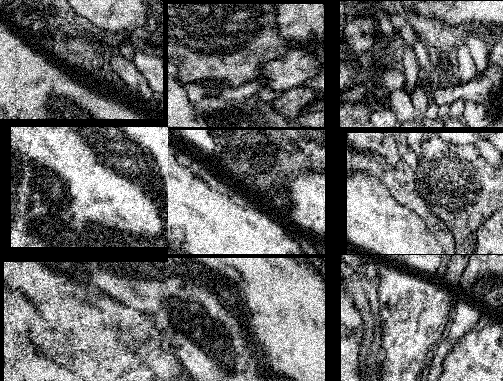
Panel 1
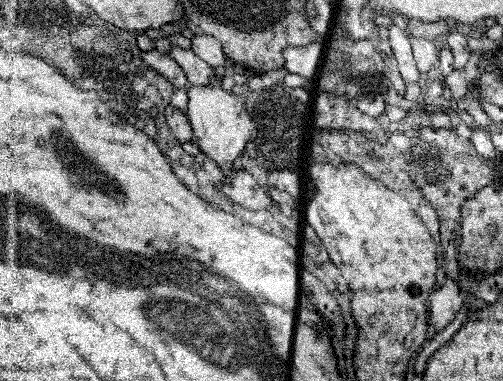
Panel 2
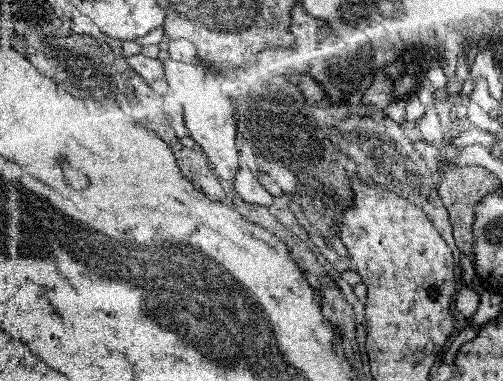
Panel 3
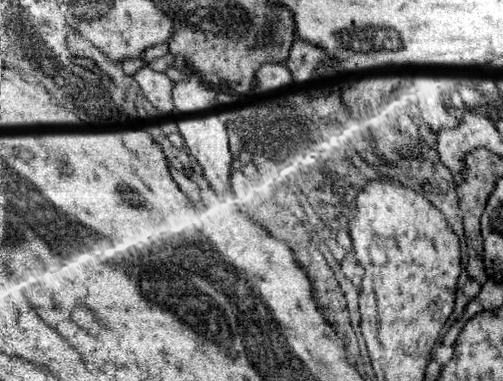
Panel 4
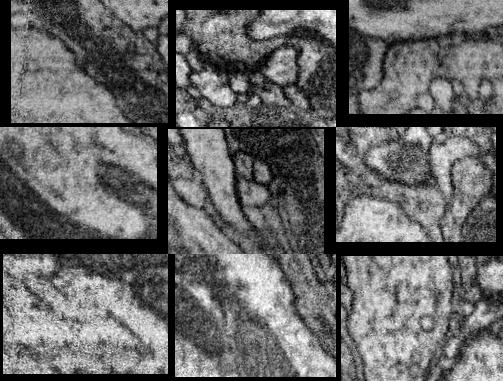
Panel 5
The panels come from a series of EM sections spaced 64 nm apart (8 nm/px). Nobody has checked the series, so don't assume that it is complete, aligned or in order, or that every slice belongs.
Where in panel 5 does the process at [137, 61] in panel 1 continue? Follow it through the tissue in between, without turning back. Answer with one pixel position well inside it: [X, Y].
[212, 84]

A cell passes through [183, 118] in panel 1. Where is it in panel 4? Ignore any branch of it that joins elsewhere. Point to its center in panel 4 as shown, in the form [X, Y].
[207, 138]

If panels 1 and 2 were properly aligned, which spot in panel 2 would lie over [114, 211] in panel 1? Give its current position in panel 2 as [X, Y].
[105, 238]

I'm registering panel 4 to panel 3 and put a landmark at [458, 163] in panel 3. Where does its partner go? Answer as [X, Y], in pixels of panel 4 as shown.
[462, 144]

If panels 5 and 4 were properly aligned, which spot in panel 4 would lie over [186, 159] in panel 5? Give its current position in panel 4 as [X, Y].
[186, 152]

